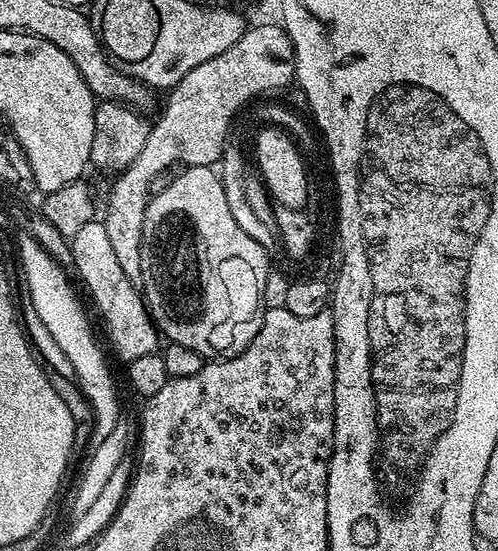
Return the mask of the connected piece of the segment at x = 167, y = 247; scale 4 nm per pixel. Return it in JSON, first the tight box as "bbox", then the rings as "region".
{"bbox":[140,167,271,361],"region":[[[185,167],[175,177],[175,181],[171,181],[171,185],[167,185],[167,189],[163,189],[163,193],[150,198],[143,217],[143,281],[140,286],[143,288],[146,304],[153,316],[153,322],[157,325],[158,332],[168,342],[187,345],[187,349],[195,349],[195,353],[199,353],[209,361],[243,353],[243,349],[247,349],[247,345],[251,345],[251,341],[255,341],[255,333],[259,333],[267,310],[265,286],[271,270],[268,258],[270,259],[270,256],[266,250],[251,237],[247,237],[242,229],[239,229],[239,224],[231,215],[230,206],[227,205],[227,196],[220,174],[213,167]]]}

